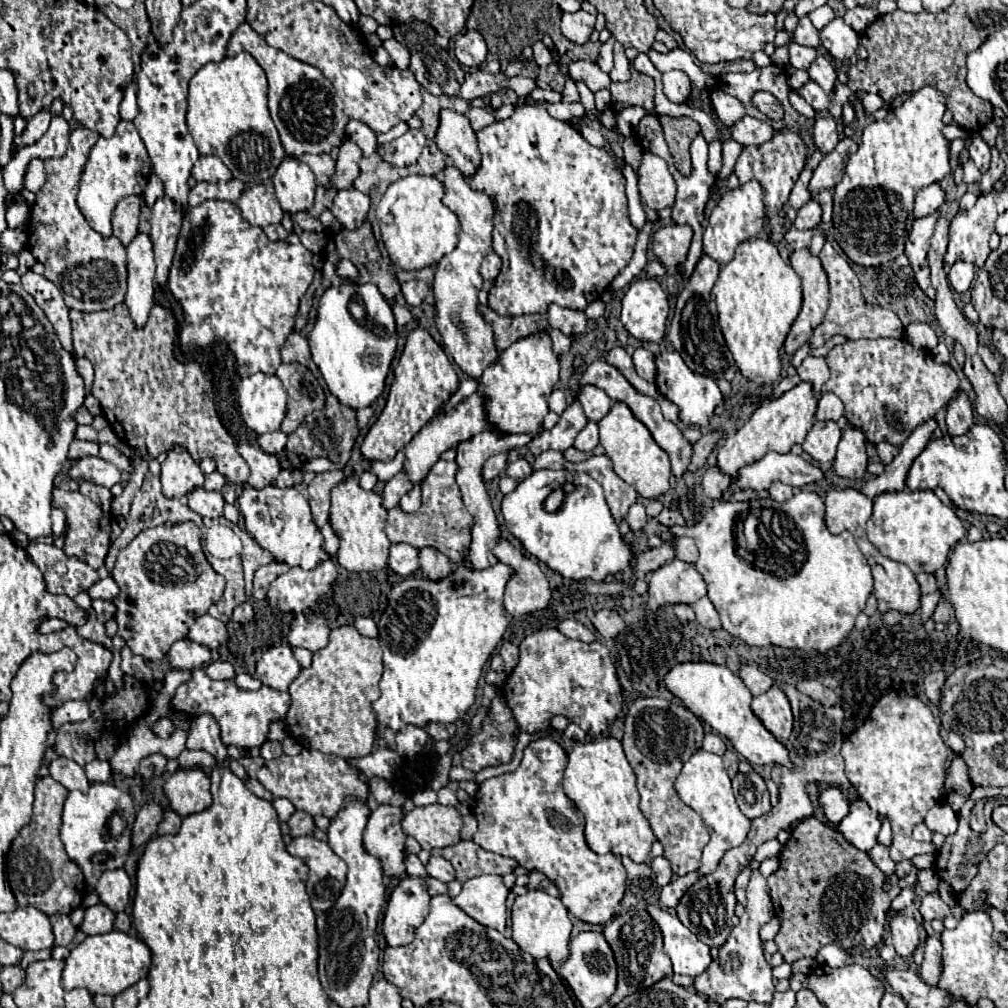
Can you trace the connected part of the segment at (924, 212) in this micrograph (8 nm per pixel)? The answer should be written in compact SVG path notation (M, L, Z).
M933 183L933 185L929 185L929 187L925 187L925 189L921 189L921 191L917 193L913 213L915 213L917 219L927 217L927 215L933 215L933 213L937 213L937 209L943 205L943 201L945 201L943 189L941 189L937 183Z

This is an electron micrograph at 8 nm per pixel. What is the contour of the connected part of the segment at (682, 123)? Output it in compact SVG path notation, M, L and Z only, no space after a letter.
M661 117L661 121L663 121L665 139L669 143L669 151L671 151L673 159L675 159L675 167L683 175L689 175L691 173L689 145L700 133L699 124L697 121L693 121L693 119L687 119L687 117L679 117L679 119Z

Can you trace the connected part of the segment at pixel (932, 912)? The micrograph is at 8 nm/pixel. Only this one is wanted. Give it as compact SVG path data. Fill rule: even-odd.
M927 893L923 899L921 899L921 907L919 907L919 913L923 915L925 921L933 921L933 919L945 919L947 915L953 915L957 919L961 919L963 911L961 907L947 907L941 897L937 893Z

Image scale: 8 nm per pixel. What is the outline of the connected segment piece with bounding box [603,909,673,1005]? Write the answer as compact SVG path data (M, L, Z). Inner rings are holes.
M633 909L623 915L617 915L613 921L609 921L605 925L603 935L615 953L615 961L617 961L617 969L619 969L617 991L609 999L613 1005L617 1005L623 997L627 997L639 989L651 987L653 983L661 981L663 977L673 975L671 961L663 951L663 937L661 937L659 925L651 919L651 915L645 909Z

